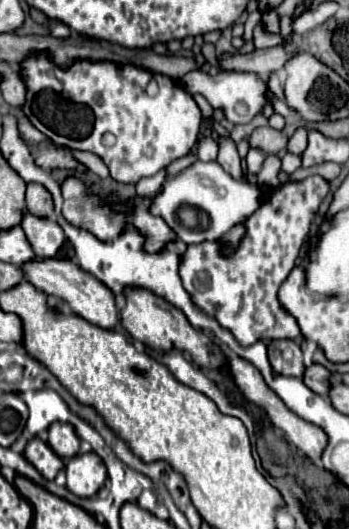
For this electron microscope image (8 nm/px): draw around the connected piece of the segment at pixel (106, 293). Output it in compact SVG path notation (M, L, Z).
M44 258L44 260L28 260L22 266L24 278L34 284L38 290L42 290L48 296L54 296L70 306L70 310L84 320L100 326L100 328L114 328L118 322L118 308L114 302L114 294L110 288L106 288L98 278L92 274L86 274L78 264L72 260L58 260L58 258Z

